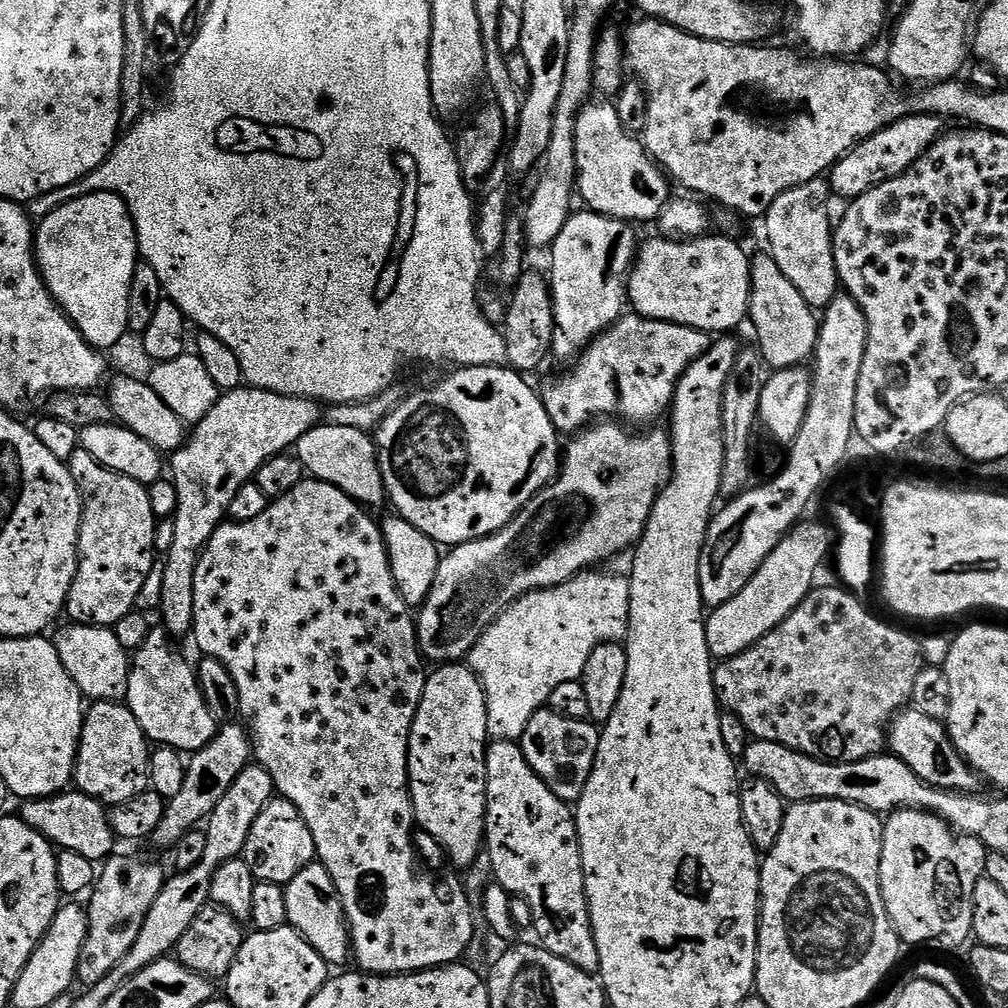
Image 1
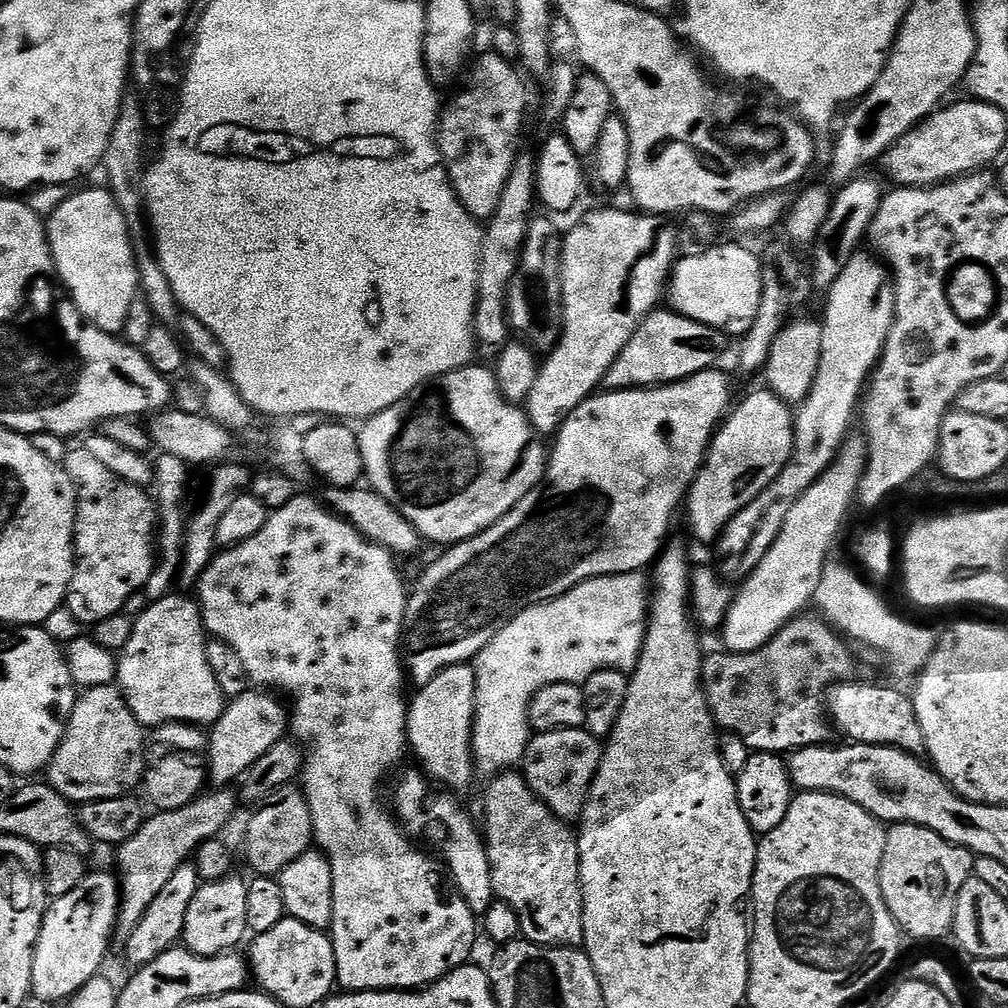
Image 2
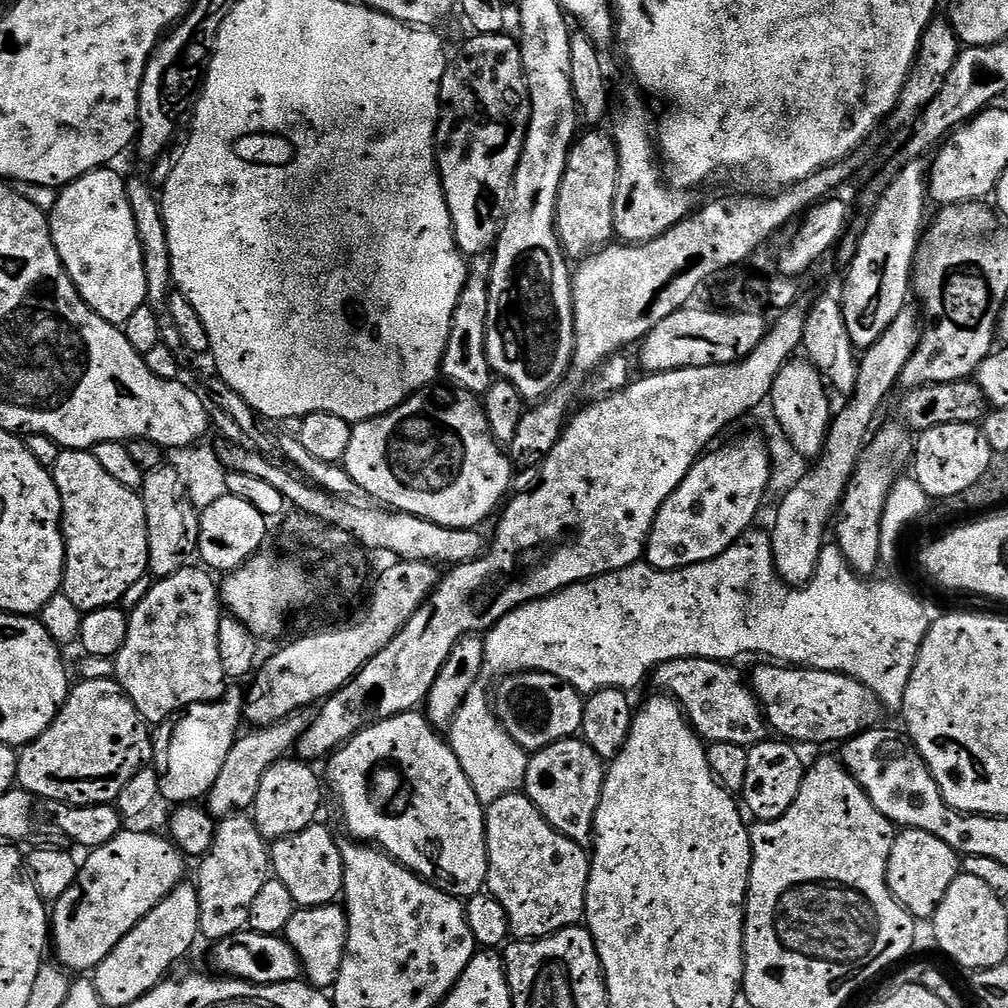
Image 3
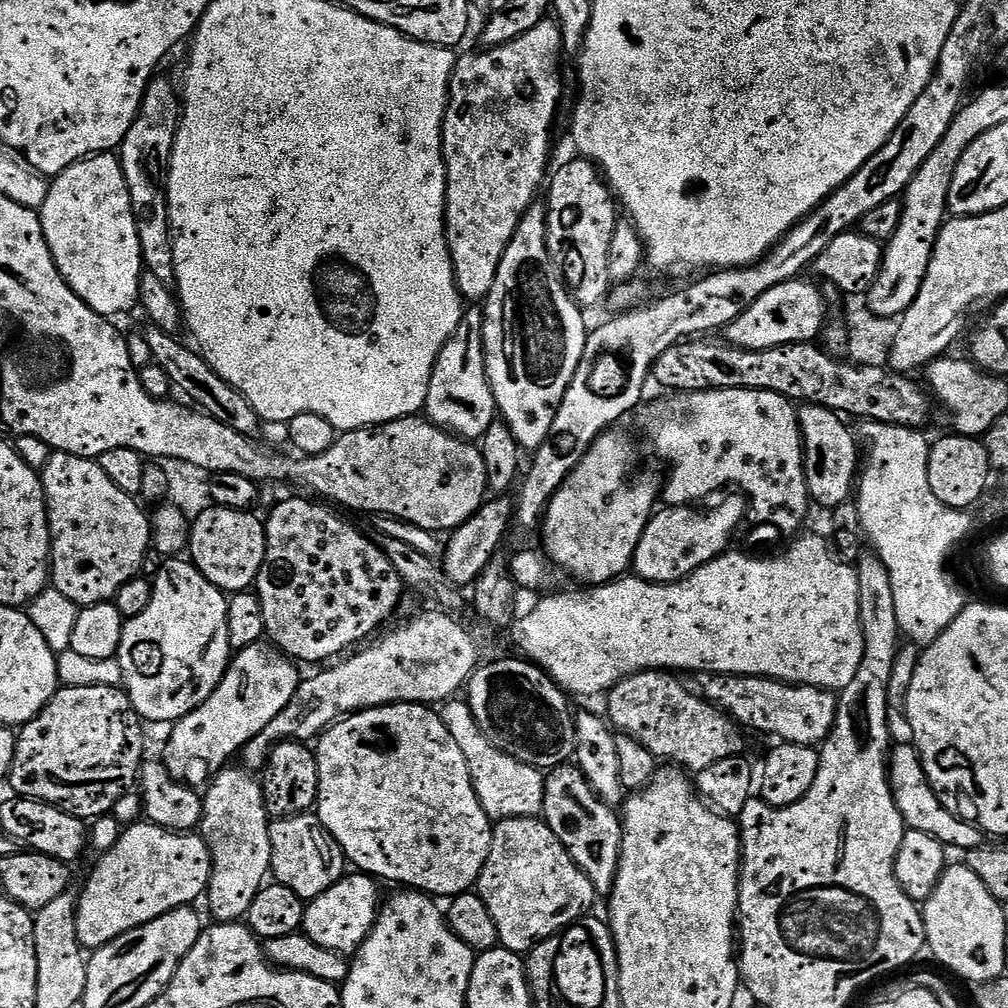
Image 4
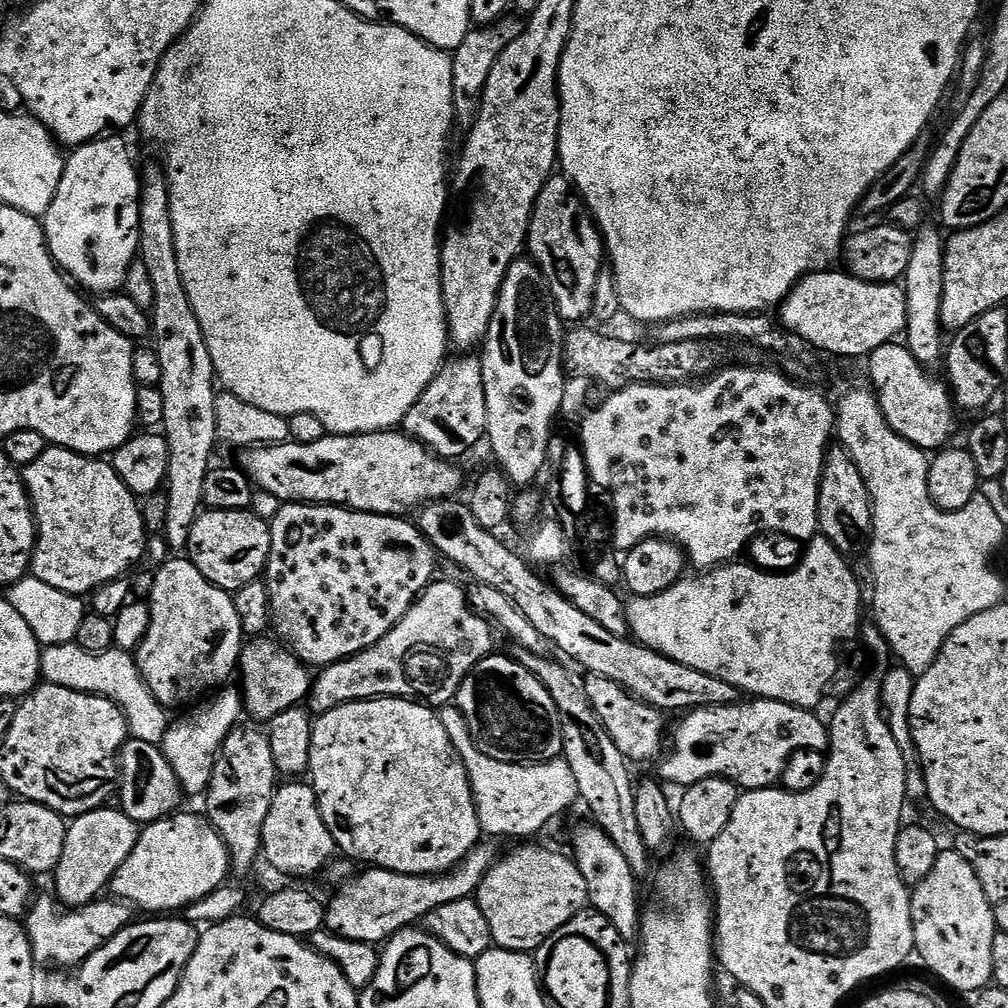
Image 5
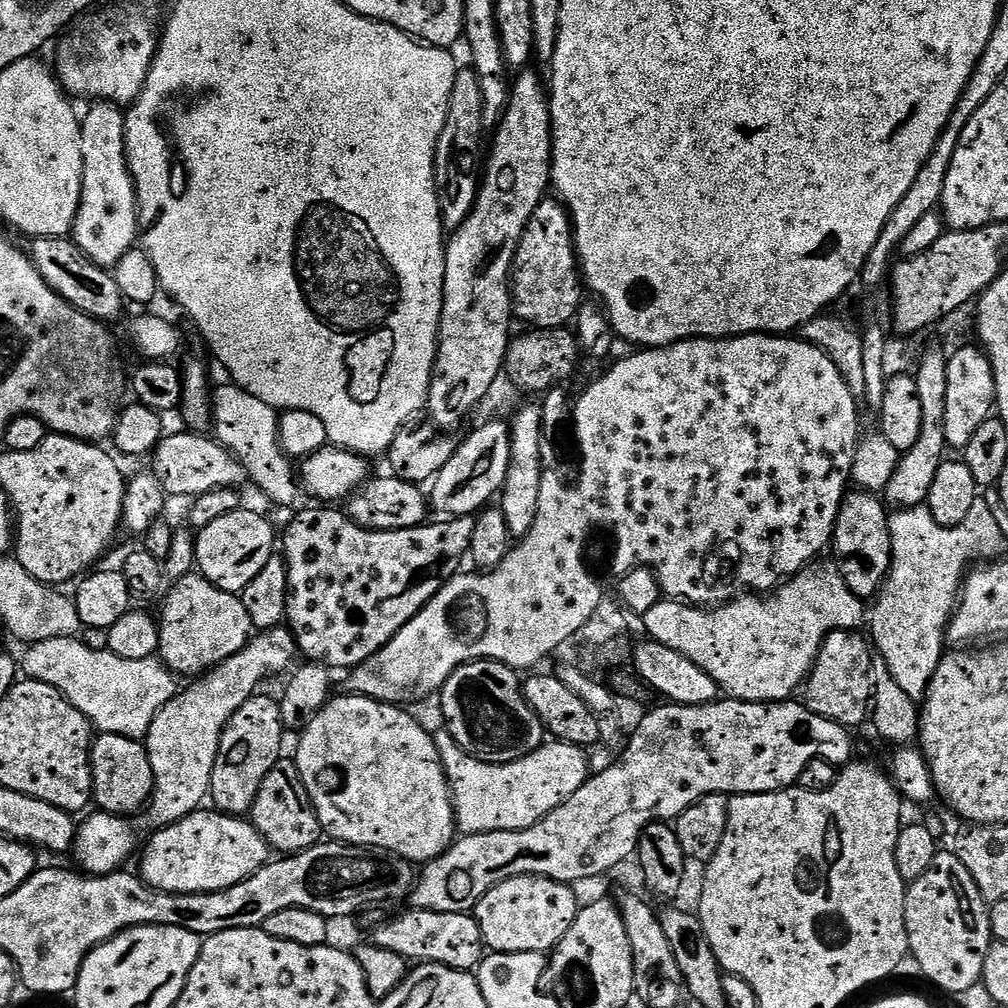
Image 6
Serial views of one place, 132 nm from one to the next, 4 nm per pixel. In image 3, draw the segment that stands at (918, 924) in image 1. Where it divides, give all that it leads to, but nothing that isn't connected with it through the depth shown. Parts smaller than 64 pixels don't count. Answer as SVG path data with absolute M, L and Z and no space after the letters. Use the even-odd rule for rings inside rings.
M917 828L903 829L892 843L888 859L888 885L894 898L917 921L927 921L936 915L942 898L961 875L962 860L942 838Z

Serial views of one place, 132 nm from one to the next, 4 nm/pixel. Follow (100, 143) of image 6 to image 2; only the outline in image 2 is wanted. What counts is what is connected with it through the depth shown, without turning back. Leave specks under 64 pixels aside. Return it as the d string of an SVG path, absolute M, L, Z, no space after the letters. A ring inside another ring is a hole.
M104 186L88 188L85 192L73 191L71 196L47 217L46 231L52 261L56 263L56 275L59 283L64 283L63 291L78 306L89 324L104 332L123 333L126 314L130 314L130 302L134 302L138 295L138 281L126 222L122 218L122 210L118 210L118 202L114 202L112 193Z

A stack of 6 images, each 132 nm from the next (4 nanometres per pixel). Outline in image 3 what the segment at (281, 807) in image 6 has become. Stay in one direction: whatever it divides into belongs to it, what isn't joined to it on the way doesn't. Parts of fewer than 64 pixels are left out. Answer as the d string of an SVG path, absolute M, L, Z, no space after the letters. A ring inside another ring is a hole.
M323 822L312 824L293 836L275 841L270 848L270 868L275 879L290 890L290 898L300 908L317 908L335 904L344 891L344 863L340 853L341 841Z

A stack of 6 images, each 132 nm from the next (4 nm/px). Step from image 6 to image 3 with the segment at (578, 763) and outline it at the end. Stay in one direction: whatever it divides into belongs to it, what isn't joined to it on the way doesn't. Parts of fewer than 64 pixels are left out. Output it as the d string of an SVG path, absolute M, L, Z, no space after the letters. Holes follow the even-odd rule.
M477 686L466 694L446 739L452 745L458 762L462 762L462 770L466 770L466 778L470 778L470 786L474 786L474 794L478 794L481 804L493 804L498 802L498 798L506 798L510 793L523 789L529 753L520 748L510 734L506 734L496 717L489 689L487 692L483 686Z

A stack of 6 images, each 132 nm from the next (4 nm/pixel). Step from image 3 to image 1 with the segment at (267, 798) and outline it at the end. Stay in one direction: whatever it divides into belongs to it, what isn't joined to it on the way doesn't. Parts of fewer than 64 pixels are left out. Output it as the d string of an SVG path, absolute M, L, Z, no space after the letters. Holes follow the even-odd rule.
M274 798L254 818L250 834L246 834L246 846L242 853L246 866L250 866L252 877L261 884L287 886L302 870L317 859L314 834L306 826L306 818L289 800Z

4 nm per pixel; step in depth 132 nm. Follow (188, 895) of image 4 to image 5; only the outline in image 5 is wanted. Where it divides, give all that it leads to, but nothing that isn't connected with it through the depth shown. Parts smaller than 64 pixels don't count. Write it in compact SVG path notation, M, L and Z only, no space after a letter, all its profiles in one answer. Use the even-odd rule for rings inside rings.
M183 812L155 820L141 831L134 850L130 850L130 858L126 858L126 862L122 862L122 866L118 866L112 875L110 892L117 901L136 910L141 908L144 914L176 914L189 904L206 898L227 881L224 879L230 876L230 861L222 838L203 815L191 816Z

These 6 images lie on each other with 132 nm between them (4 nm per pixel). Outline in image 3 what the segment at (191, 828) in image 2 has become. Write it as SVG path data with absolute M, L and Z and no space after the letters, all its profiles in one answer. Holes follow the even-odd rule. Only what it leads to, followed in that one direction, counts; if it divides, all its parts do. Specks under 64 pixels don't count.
M301 710L280 724L271 724L268 728L249 731L249 736L241 735L230 750L230 754L226 754L226 762L222 762L222 774L207 794L206 809L209 815L213 818L223 818L247 813L254 798L258 798L258 786L262 786L262 778L266 778L270 766L285 759L295 749L296 743L308 729L309 723L309 713Z

